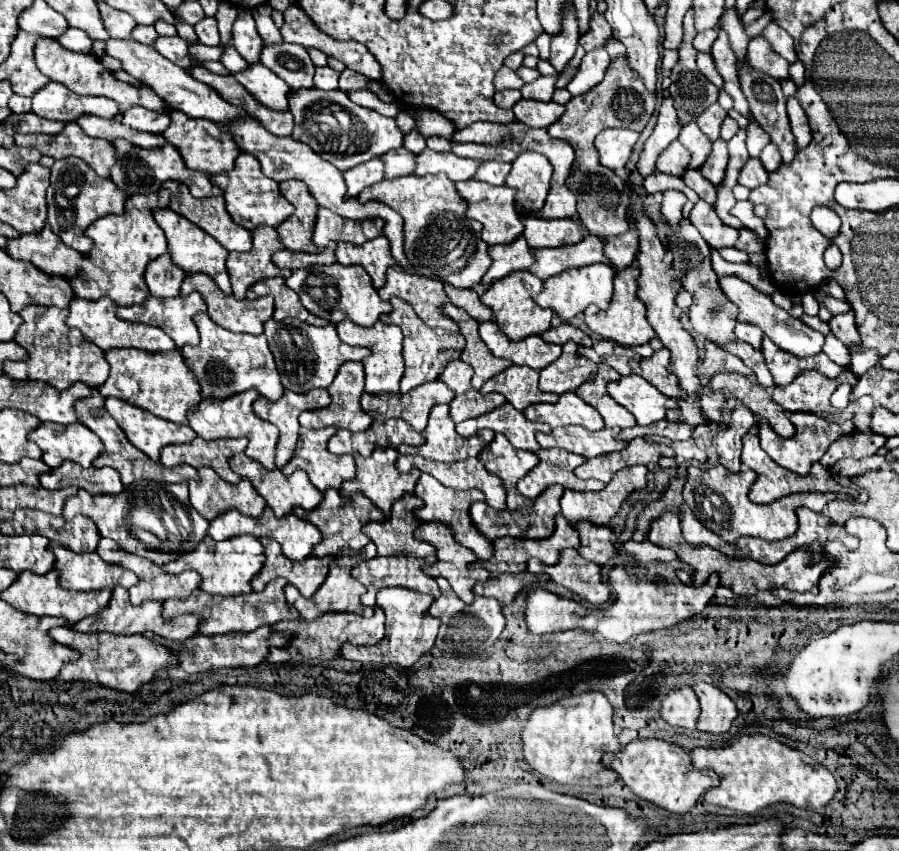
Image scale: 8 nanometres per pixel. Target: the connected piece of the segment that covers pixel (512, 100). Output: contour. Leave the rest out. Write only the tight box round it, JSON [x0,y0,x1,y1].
[494,90,522,108]

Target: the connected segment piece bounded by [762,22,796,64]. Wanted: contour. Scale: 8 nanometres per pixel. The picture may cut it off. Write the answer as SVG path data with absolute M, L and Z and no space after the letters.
M770 22L766 26L766 30L762 32L762 36L772 44L774 52L782 54L790 64L796 62L796 52L794 52L794 40L790 38L790 34L786 34L786 30L782 30L776 22Z

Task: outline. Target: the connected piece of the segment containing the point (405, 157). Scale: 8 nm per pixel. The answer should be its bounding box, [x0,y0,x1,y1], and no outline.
[380,148,416,178]

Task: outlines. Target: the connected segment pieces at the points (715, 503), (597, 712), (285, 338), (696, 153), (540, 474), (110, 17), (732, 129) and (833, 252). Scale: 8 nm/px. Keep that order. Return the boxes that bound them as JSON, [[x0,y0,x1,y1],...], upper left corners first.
[[682,464,838,542],[522,692,622,786],[264,318,370,392],[678,120,712,168],[518,448,604,500],[98,2,136,38],[720,116,738,140],[824,244,842,270]]

